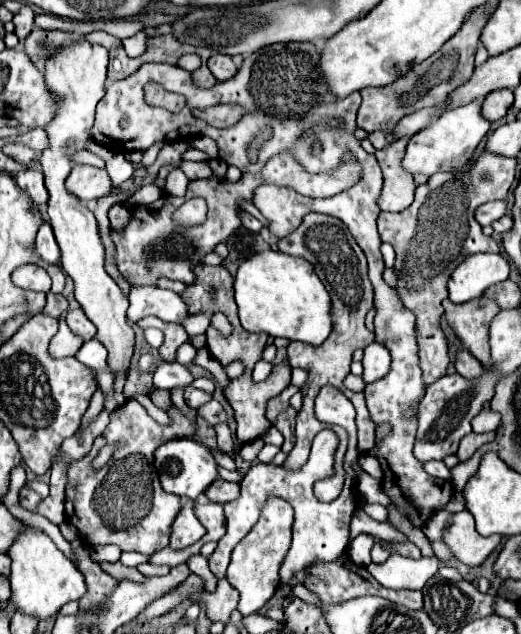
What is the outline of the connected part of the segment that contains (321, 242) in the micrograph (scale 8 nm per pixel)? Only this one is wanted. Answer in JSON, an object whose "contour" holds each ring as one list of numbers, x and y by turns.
{"contour":[[306,214,304,222,288,236,278,240,278,250,284,254,292,254,292,256,302,256,308,262,314,262,316,274,322,280,322,284,326,286,326,290,330,292,332,298,332,318,334,318,334,330,328,336,328,340,324,340,324,344,320,344,318,348,302,344,302,342,290,342,288,344,288,362,292,368,304,368,308,370,310,378,308,384,304,386,304,404,298,412,296,418,296,444,292,448,292,452,288,454,284,468,300,468,304,464,304,460,310,454,310,446,312,440,318,432,325,428,332,429,339,438,339,445,336,451,336,464,334,464,334,476,328,478,328,482,324,482,324,494,326,494,326,502,332,502,342,486,344,486,344,468,342,468,342,460,344,460,344,452,347,450,347,434,340,434,340,428,329,424,318,422,314,416,314,398,318,396,320,388,330,384,336,386,340,390,348,390,344,386,344,378,350,374,350,362,352,362,352,352,360,346,368,346,376,340,374,332,370,332,364,326,364,318,366,312,372,310,374,306,374,290,372,290,372,282,368,278,368,266,366,266,366,256,362,252,362,248,356,244,356,240,352,238,352,234,348,232,348,228,332,216,326,214]]}

